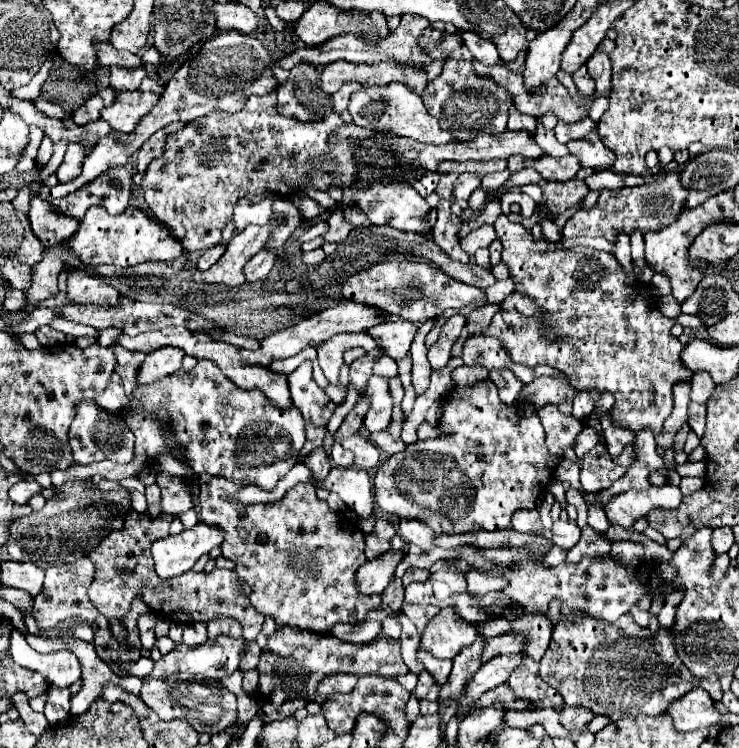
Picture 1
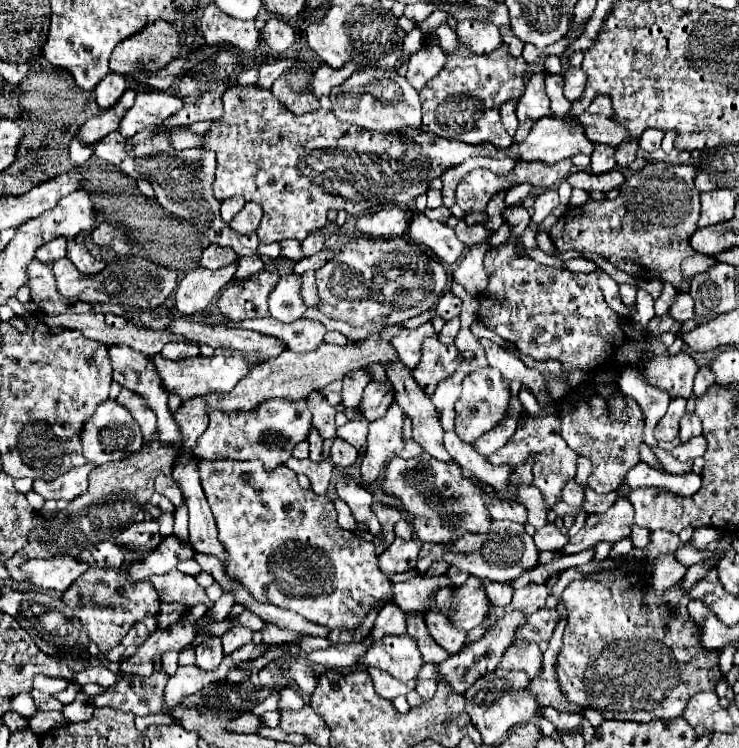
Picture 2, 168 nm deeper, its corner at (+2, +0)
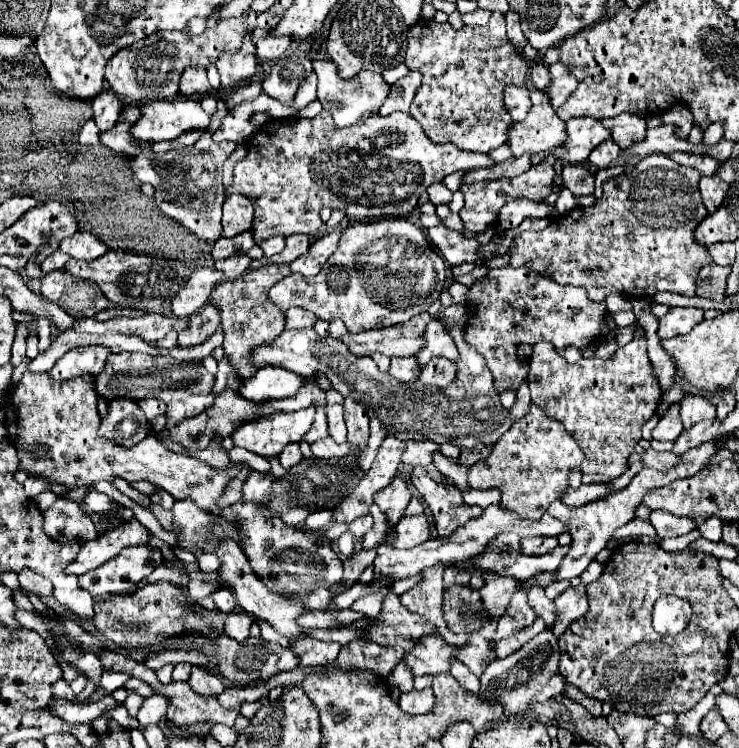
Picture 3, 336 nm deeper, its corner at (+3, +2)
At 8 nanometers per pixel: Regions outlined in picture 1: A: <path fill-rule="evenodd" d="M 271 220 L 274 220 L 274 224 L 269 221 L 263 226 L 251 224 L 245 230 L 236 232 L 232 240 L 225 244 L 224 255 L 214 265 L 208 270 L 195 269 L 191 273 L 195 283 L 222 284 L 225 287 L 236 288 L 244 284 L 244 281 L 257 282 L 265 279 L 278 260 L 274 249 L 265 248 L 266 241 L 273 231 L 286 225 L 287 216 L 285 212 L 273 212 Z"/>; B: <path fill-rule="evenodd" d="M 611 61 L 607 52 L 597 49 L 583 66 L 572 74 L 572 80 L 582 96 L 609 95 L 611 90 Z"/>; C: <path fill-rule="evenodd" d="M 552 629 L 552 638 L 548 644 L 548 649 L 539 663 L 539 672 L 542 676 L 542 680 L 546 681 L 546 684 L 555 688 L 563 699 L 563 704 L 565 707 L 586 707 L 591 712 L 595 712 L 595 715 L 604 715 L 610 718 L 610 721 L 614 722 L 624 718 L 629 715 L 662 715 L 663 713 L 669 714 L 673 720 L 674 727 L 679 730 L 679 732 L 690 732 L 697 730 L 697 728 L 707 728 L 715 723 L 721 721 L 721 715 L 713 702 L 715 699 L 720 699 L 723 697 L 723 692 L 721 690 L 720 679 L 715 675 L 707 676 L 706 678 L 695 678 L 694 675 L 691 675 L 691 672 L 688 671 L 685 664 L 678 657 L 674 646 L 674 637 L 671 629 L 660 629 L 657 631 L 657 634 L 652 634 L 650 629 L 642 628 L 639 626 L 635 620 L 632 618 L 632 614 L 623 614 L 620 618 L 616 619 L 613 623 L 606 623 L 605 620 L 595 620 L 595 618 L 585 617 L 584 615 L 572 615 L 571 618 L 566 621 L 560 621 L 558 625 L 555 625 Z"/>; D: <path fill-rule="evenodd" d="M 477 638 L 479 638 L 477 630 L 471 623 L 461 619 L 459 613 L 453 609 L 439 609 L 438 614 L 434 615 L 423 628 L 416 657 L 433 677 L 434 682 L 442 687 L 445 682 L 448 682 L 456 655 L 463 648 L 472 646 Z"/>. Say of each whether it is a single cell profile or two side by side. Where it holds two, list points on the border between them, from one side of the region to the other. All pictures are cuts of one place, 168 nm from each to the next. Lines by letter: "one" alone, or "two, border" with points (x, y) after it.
A: two, border (264, 246), (242, 269), (246, 280)
B: two, border (585, 65), (589, 75), (594, 80), (595, 94)
C: two, border (715, 698), (701, 686), (692, 686), (675, 698), (665, 708), (665, 712)
D: two, border (419, 649), (427, 651), (439, 659), (452, 661)

